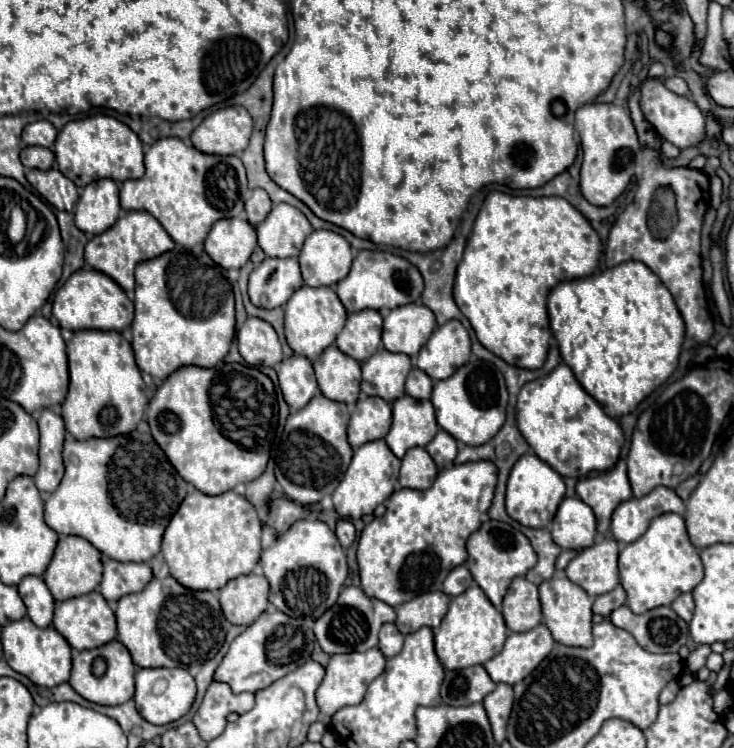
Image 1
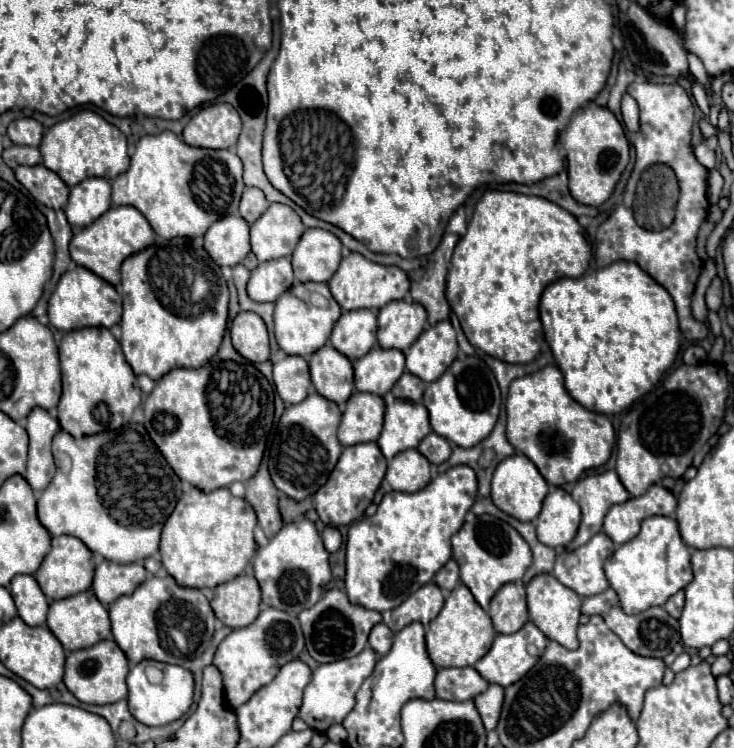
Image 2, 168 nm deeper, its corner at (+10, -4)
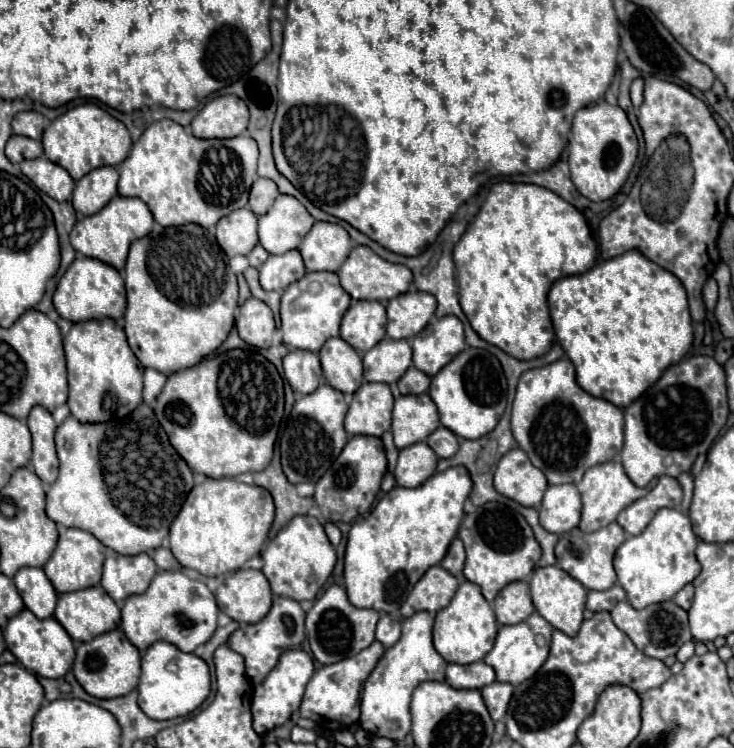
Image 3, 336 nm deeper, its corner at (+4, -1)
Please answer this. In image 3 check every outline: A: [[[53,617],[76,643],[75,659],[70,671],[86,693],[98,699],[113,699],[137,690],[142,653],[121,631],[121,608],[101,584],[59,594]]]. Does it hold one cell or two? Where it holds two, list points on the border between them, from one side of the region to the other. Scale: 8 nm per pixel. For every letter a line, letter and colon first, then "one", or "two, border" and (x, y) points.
A: two, border (120, 628), (110, 629), (107, 632), (94, 636), (90, 640), (76, 643)

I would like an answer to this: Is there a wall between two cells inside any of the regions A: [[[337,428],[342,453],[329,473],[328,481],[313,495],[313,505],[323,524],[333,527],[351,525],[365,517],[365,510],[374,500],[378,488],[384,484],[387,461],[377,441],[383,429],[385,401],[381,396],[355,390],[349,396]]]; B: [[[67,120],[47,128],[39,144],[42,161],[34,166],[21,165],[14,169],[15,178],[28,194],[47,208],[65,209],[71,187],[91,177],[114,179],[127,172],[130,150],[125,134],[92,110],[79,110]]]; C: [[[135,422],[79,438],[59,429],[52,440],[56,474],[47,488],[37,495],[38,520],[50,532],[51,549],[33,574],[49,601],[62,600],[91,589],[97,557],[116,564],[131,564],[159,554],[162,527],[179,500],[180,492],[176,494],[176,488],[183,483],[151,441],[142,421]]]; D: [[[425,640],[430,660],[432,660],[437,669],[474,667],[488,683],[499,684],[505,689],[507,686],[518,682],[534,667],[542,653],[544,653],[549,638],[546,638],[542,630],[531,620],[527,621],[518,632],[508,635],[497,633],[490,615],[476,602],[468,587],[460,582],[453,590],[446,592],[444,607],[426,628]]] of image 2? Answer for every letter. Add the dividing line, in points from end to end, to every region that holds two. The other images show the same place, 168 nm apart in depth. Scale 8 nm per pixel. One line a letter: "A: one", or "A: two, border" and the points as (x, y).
A: two, border (376, 441), (353, 443), (343, 447)
B: two, border (40, 163), (51, 169), (70, 187)
C: two, border (51, 537), (61, 534), (73, 535), (96, 557)
D: two, border (496, 632), (487, 652), (474, 666)

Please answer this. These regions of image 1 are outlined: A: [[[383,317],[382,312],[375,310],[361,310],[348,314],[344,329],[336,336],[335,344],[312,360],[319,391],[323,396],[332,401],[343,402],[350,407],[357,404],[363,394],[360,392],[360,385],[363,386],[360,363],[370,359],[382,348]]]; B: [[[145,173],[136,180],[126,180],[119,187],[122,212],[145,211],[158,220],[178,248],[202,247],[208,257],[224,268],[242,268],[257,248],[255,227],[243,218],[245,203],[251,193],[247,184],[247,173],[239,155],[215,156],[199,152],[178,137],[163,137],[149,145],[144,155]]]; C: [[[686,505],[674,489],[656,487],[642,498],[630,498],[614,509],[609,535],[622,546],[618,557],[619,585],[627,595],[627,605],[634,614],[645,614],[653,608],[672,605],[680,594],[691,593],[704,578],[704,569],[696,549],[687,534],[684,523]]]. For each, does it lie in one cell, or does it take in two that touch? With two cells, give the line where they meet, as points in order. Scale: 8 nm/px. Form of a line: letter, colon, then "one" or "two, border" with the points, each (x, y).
A: two, border (335, 344), (340, 351), (353, 357), (359, 364)
B: two, border (241, 217), (221, 217), (218, 219), (207, 231), (201, 246)
C: two, border (682, 515), (673, 512), (662, 513), (634, 541), (622, 545)

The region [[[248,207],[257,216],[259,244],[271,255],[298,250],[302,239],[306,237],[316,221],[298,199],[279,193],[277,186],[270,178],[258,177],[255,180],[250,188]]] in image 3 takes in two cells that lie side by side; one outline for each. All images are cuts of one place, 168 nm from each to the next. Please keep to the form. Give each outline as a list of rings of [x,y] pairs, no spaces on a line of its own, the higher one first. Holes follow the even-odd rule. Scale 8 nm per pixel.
[[[258,177],[250,188],[248,207],[256,216],[264,215],[272,208],[272,204],[279,195],[281,193],[279,193],[274,181],[271,181],[270,178]]]
[[[281,194],[267,213],[257,216],[259,244],[271,255],[298,250],[315,221],[298,199]]]

